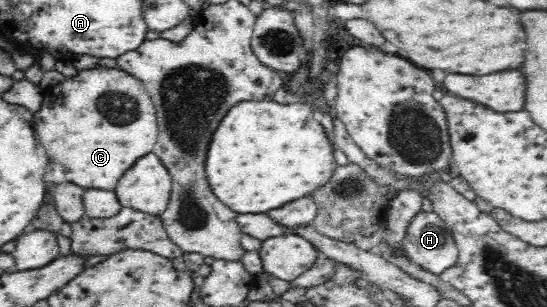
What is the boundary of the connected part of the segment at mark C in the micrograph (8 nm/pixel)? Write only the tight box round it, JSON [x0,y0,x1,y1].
[35,69,157,191]

